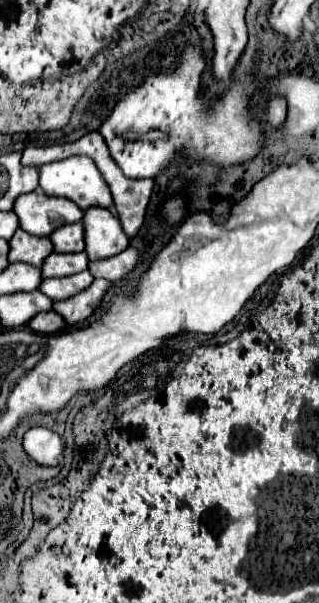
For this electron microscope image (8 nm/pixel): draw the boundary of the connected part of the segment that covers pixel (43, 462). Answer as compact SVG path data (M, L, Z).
M30 428L24 434L24 452L40 466L56 466L62 450L62 438L48 428Z

